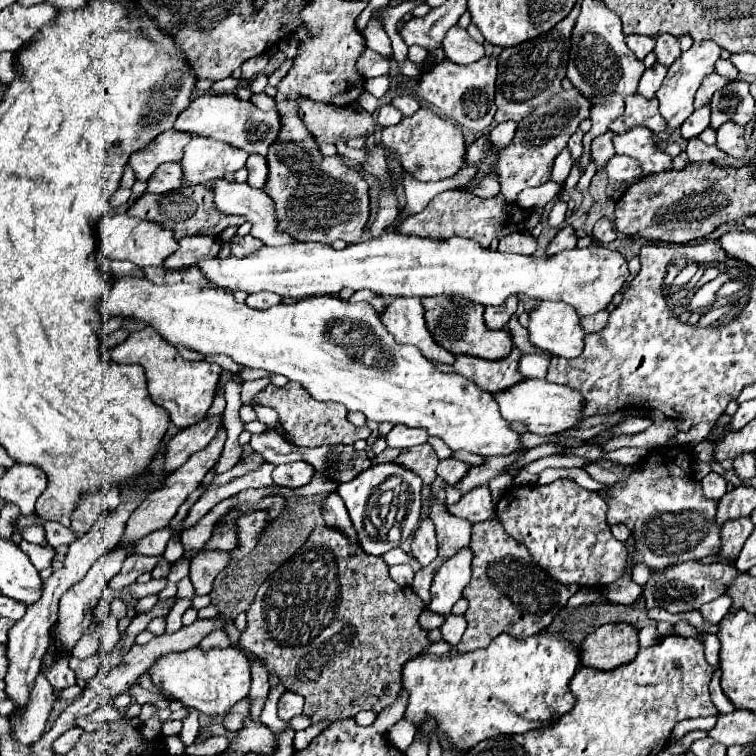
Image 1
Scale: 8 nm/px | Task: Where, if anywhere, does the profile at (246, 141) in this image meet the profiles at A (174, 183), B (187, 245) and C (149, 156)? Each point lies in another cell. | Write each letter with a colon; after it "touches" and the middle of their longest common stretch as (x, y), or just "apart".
A: apart
B: apart
C: touches (183, 131)

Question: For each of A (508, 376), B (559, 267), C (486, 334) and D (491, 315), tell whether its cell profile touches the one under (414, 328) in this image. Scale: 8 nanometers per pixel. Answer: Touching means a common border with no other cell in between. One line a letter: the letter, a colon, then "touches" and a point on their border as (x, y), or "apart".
A: touches (447, 364)
B: touches (409, 296)
C: touches (430, 333)
D: apart

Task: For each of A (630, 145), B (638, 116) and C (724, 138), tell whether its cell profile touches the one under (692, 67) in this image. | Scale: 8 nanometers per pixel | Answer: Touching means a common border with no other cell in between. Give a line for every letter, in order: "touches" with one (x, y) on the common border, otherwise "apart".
A: touches (653, 141)
B: touches (661, 116)
C: apart

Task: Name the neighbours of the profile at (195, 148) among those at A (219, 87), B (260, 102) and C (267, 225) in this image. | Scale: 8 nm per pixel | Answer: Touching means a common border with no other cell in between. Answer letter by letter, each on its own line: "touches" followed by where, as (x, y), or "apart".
A: apart
B: apart
C: touches (216, 179)

